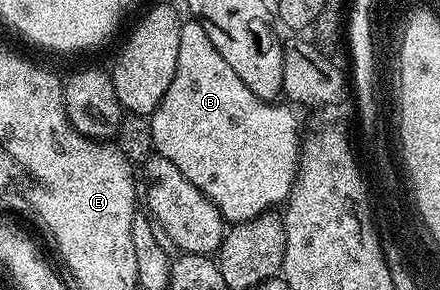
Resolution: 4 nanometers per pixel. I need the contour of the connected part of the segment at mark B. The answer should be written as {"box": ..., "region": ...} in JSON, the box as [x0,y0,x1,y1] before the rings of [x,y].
{"box":[149,20,301,222],"region":[[[184,20],[179,26],[179,34],[181,43],[173,83],[169,83],[169,91],[165,91],[161,103],[149,117],[154,152],[169,159],[169,163],[173,163],[173,167],[193,183],[193,187],[201,190],[219,208],[224,222],[248,221],[282,206],[299,173],[301,133],[299,137],[296,110],[286,104],[262,101],[253,95],[253,91],[241,83],[237,71],[221,59],[217,47],[209,43],[209,35],[205,35],[205,27],[200,21]]]}

